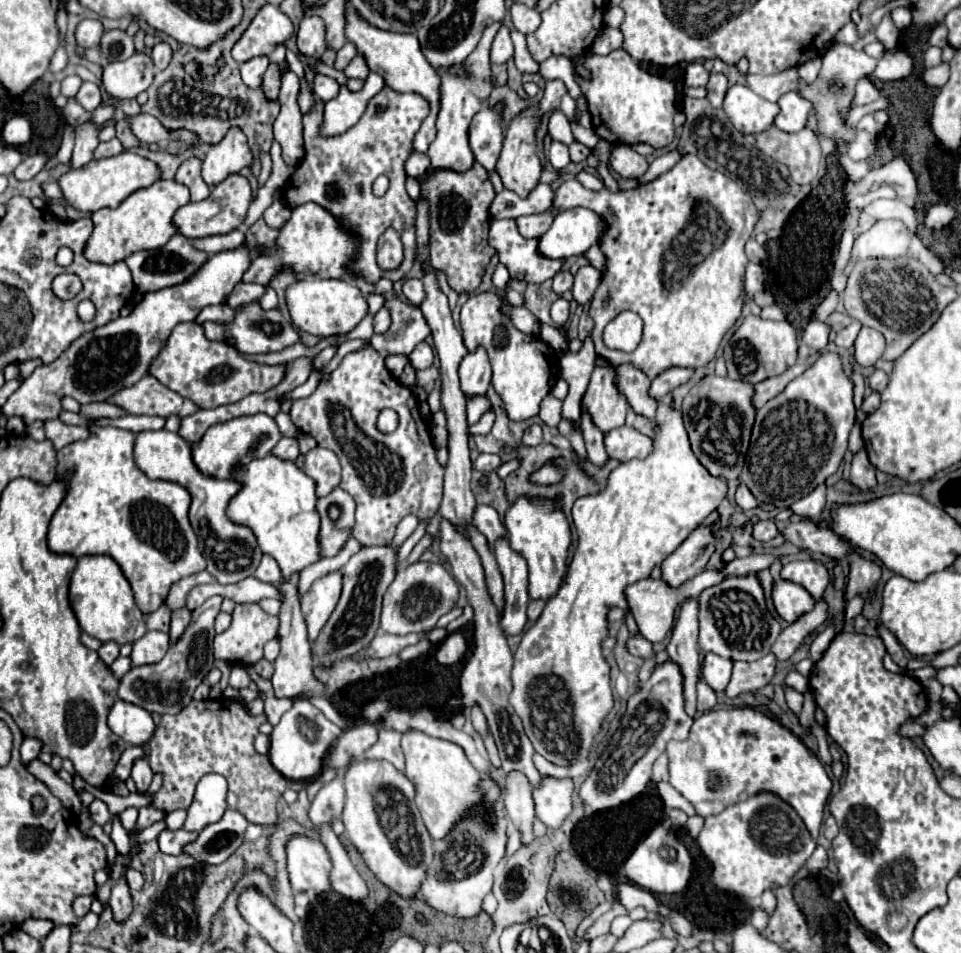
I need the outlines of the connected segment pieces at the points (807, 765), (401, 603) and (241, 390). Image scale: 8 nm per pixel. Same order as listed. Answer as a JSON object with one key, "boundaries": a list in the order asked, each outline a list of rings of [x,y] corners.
{"boundaries":[[[[750,707],[712,709],[694,719],[688,739],[668,743],[666,751],[670,759],[668,783],[694,805],[698,815],[716,815],[754,793],[772,791],[798,811],[816,841],[832,781],[818,757],[776,719]]],[[[418,561],[400,569],[390,583],[384,595],[382,607],[382,629],[394,635],[408,635],[408,633],[422,633],[436,625],[436,621],[446,615],[458,601],[458,583],[456,579],[444,569],[442,563],[424,563]]],[[[178,323],[150,365],[150,375],[168,389],[194,401],[198,409],[214,409],[236,403],[250,393],[264,393],[276,387],[284,379],[284,373],[286,363],[258,365],[244,359],[244,355],[228,343],[208,341],[198,323]]]]}

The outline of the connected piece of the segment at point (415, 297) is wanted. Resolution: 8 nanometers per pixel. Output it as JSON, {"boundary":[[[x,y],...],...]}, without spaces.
{"boundary":[[[404,279],[404,295],[410,299],[410,303],[420,305],[424,301],[424,285],[418,279]]]}

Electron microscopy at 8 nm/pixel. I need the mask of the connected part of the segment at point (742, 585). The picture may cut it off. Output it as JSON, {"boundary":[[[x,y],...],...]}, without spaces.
{"boundary":[[[756,575],[728,577],[700,593],[700,637],[698,645],[730,661],[756,661],[770,653],[780,635],[778,621],[768,613]]]}

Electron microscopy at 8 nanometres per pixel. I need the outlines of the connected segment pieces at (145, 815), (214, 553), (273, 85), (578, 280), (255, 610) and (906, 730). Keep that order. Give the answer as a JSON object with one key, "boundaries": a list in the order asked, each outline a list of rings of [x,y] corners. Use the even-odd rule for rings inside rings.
{"boundaries":[[[[142,807],[140,809],[140,815],[138,815],[138,821],[136,821],[136,825],[134,825],[134,829],[130,831],[130,835],[132,833],[136,833],[136,831],[142,831],[144,827],[150,827],[152,823],[156,823],[156,821],[160,821],[162,817],[166,817],[166,813],[162,813],[162,811],[158,811],[158,809],[154,809],[154,807]]],[[[166,429],[160,431],[142,431],[136,435],[134,441],[134,463],[136,467],[146,473],[150,479],[164,479],[164,481],[174,481],[186,487],[192,495],[192,505],[190,505],[190,521],[192,527],[200,539],[200,551],[208,561],[208,573],[216,577],[218,583],[238,583],[250,575],[254,575],[262,551],[256,543],[254,533],[248,527],[234,525],[226,517],[226,507],[228,501],[240,491],[240,483],[236,481],[222,481],[214,477],[206,477],[198,471],[198,467],[192,461],[192,451],[190,443],[184,441],[178,433],[170,433]],[[208,537],[214,537],[220,543],[204,543]]],[[[284,61],[282,65],[278,63],[270,63],[266,73],[264,73],[264,79],[262,79],[262,93],[266,99],[270,101],[276,101],[278,99],[278,93],[280,93],[280,75],[284,69],[290,69],[288,63]]],[[[592,265],[580,267],[578,273],[574,275],[574,287],[572,287],[574,301],[580,303],[580,305],[586,305],[592,299],[596,287],[600,285],[600,279],[602,279],[600,271],[594,269]]],[[[256,603],[252,605],[236,605],[234,613],[232,613],[232,625],[228,631],[216,635],[214,639],[214,657],[216,659],[224,659],[224,661],[230,661],[234,665],[254,665],[262,659],[262,651],[264,651],[264,645],[276,637],[278,633],[278,619],[264,613]]],[[[906,723],[906,725],[900,725],[900,729],[898,729],[898,733],[902,735],[902,737],[920,737],[922,733],[924,733],[924,727],[922,725],[918,725],[918,723]]]]}

